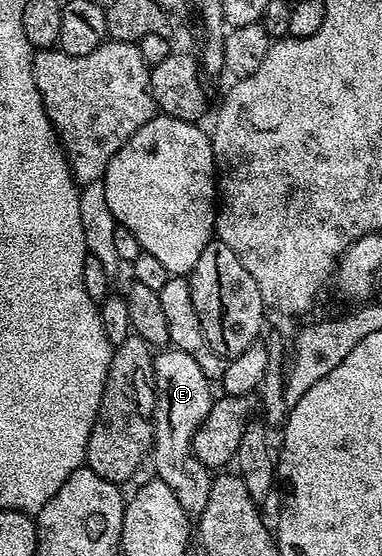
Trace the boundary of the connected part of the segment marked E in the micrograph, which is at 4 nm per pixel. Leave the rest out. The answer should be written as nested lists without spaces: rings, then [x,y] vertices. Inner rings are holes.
[[[166,347],[154,358],[154,392],[157,417],[154,423],[152,462],[157,480],[168,483],[172,495],[176,495],[186,516],[197,519],[208,504],[208,491],[212,480],[211,470],[194,454],[194,432],[208,415],[212,404],[211,378],[200,371],[196,359],[184,351]]]

